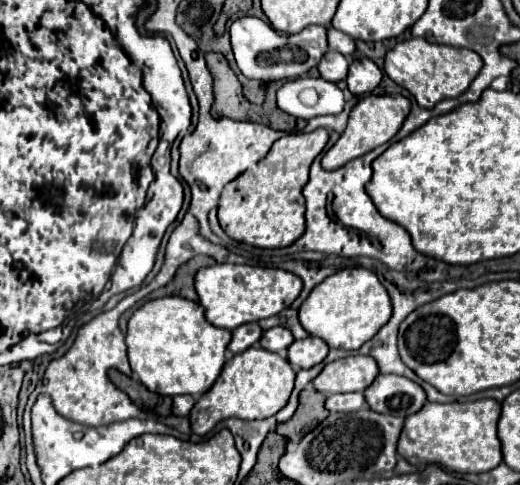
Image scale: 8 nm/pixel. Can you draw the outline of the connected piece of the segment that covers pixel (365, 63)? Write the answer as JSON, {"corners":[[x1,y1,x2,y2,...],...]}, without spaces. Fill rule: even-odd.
{"corners":[[360,57,350,63,348,77,346,77,350,93,354,93,354,95,370,93,374,87,378,87,380,81,382,81,382,71,376,67,374,61]]}

